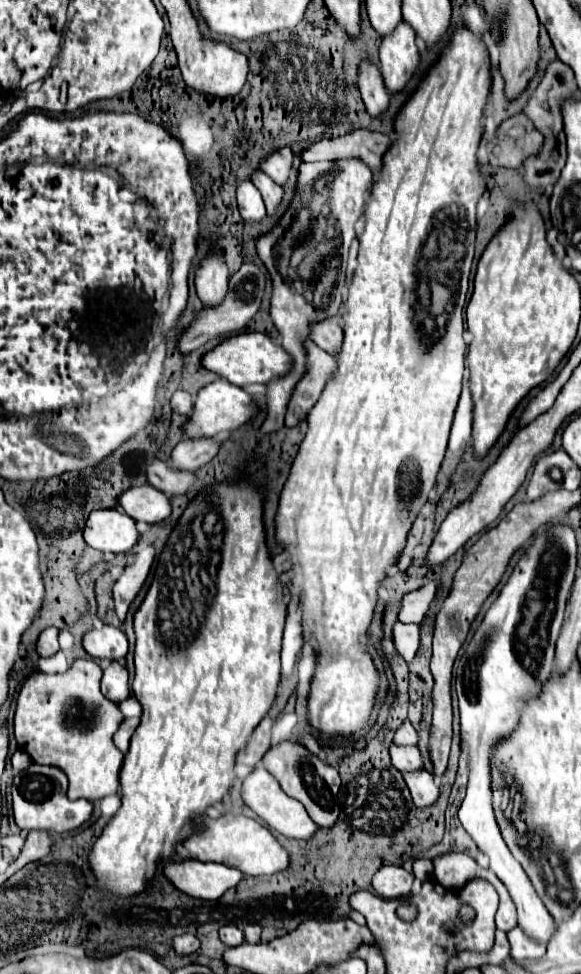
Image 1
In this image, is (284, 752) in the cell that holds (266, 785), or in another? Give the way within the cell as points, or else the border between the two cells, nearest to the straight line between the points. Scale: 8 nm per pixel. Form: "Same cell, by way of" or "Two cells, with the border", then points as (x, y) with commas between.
Two cells, with the border (263, 765), (275, 777), (281, 789), (289, 797), (303, 803), (309, 817), (320, 828)

